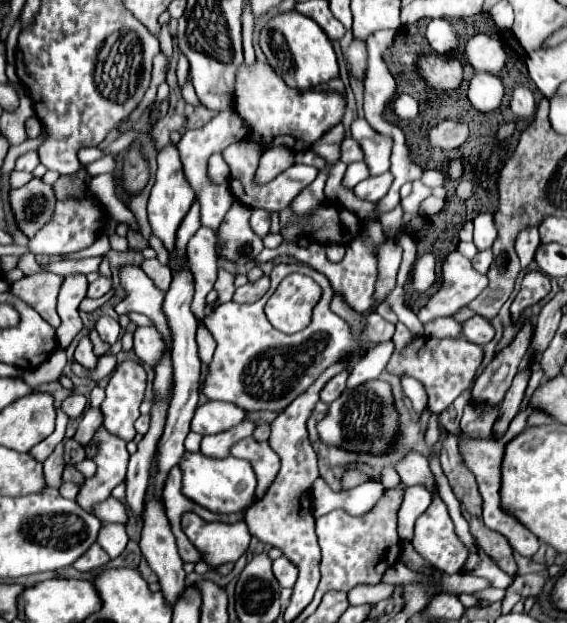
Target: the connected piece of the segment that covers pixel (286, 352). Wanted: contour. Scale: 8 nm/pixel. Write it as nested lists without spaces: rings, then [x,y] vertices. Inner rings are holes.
[[[280,262],[274,266],[270,280],[272,282],[268,292],[258,302],[238,304],[230,300],[226,304],[218,304],[212,314],[204,318],[206,328],[216,340],[216,352],[212,356],[212,362],[208,364],[206,378],[202,384],[202,394],[208,400],[226,400],[244,410],[282,412],[294,398],[298,398],[298,394],[306,392],[316,382],[318,374],[322,374],[326,366],[332,366],[334,362],[338,362],[338,358],[360,354],[362,346],[368,342],[390,340],[394,334],[394,324],[386,322],[376,312],[366,312],[362,324],[362,338],[354,336],[350,324],[328,308],[332,298],[332,286],[328,278],[306,264]],[[292,272],[300,272],[314,278],[314,282],[322,288],[322,298],[314,308],[310,326],[300,330],[298,334],[288,336],[268,322],[264,314],[264,304],[276,290],[280,280]]]

